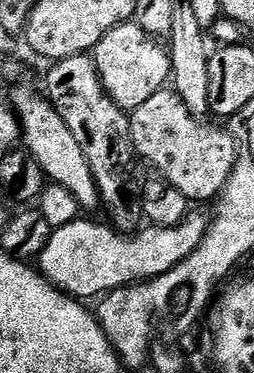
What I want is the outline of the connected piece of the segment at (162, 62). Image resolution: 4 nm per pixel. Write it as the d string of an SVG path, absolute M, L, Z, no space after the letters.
M132 21L109 30L103 40L94 46L93 59L105 90L127 112L149 100L168 83L172 75L164 45L154 36L144 33L141 26Z

